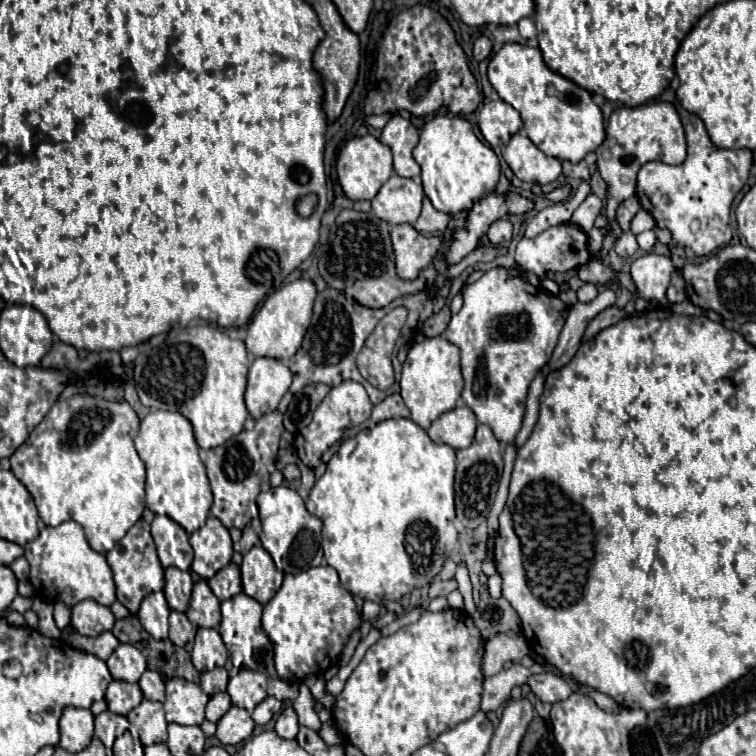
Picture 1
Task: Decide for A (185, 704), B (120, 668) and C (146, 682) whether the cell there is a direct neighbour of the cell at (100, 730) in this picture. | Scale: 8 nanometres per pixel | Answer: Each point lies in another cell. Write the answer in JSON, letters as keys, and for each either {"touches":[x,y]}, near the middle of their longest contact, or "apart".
{"A":"apart","B":"apart","C":"apart"}

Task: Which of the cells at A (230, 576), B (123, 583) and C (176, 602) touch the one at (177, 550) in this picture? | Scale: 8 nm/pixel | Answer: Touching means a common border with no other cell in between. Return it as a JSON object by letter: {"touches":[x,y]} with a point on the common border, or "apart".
{"A":"apart","B":{"touches":[155,547]},"C":{"touches":[177,568]}}

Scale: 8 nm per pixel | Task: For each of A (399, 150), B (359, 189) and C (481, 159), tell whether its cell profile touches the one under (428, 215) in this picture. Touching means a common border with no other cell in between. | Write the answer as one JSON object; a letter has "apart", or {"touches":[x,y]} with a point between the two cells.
{"A":"apart","B":"apart","C":{"touches":[436,208]}}

